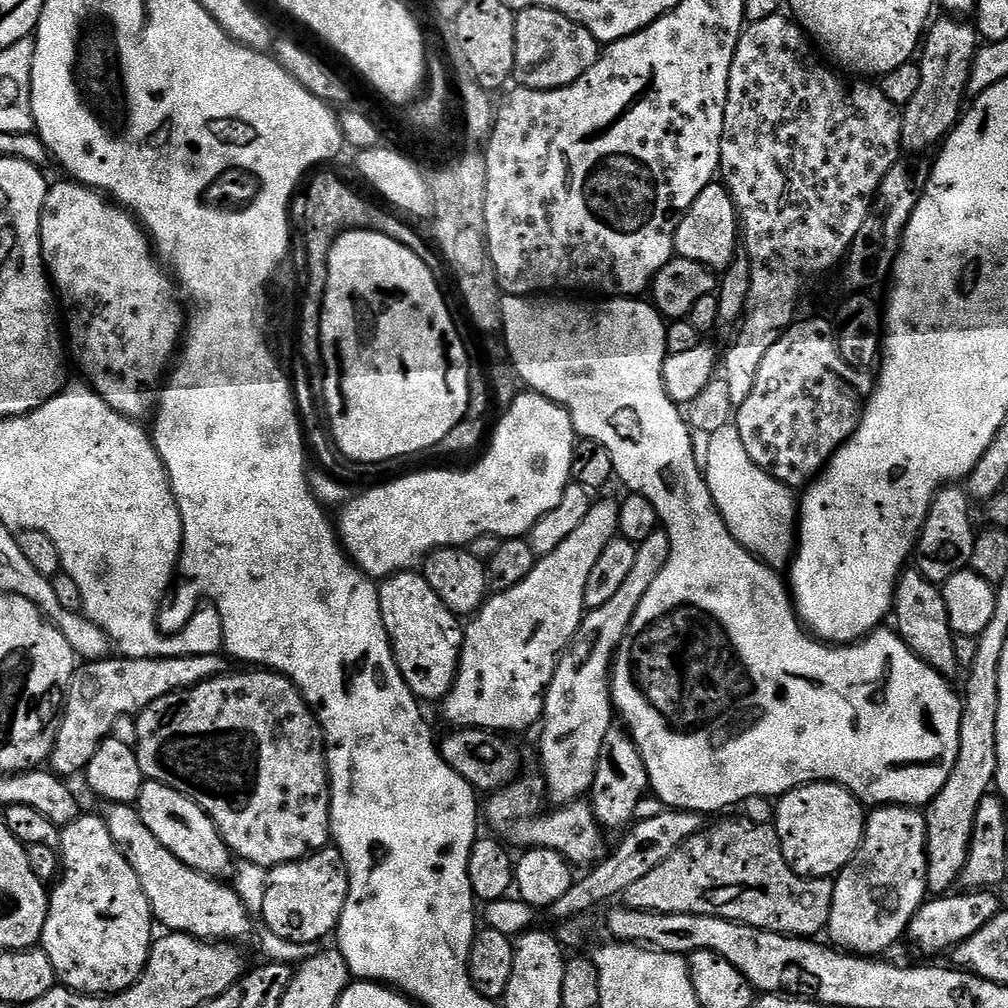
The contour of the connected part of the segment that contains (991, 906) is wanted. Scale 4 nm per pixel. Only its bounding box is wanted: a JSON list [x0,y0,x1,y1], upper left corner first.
[906,890,1002,958]

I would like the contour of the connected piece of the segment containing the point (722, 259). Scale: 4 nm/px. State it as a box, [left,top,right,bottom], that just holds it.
[675,182,738,270]

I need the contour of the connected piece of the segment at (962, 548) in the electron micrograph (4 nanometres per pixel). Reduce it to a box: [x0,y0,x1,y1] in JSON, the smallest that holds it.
[914,486,978,586]

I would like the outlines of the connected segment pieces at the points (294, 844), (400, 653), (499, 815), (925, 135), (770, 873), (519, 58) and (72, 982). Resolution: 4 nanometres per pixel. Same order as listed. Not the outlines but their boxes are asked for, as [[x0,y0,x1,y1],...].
[[136,670,332,870],[379,570,464,701],[488,775,605,866],[900,18,978,153],[622,820,834,938],[514,8,600,92],[40,814,154,996]]

